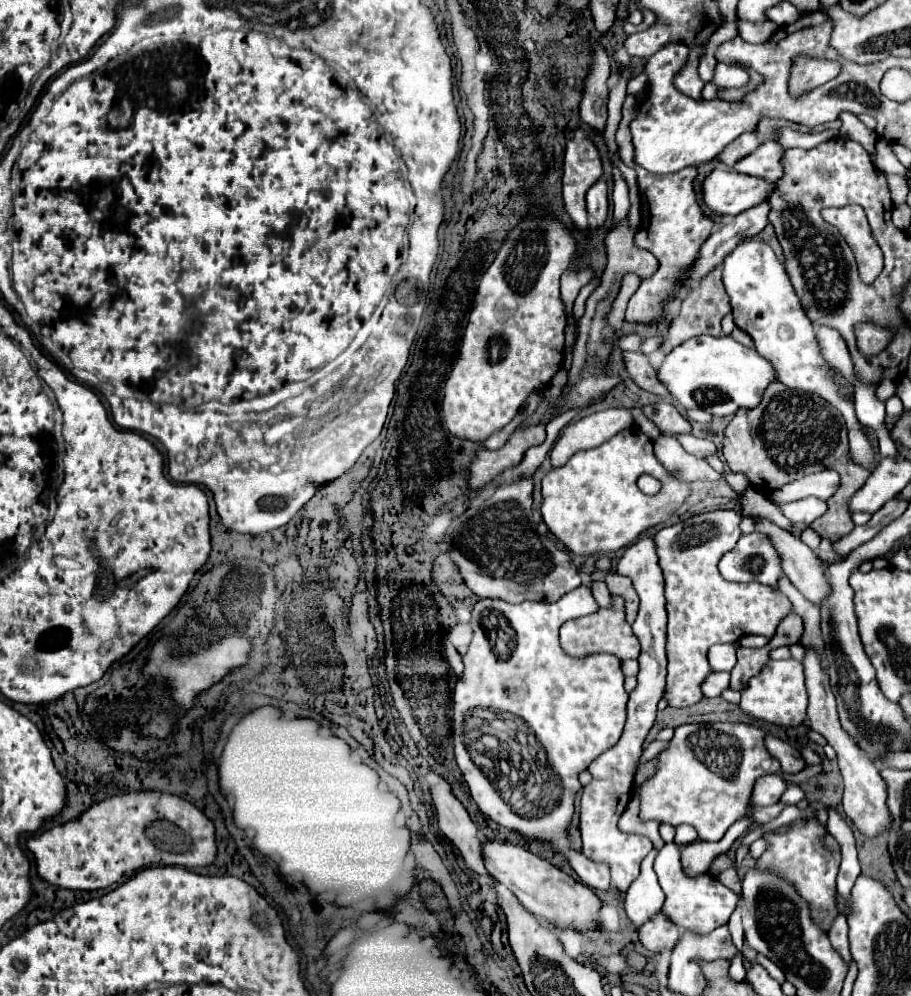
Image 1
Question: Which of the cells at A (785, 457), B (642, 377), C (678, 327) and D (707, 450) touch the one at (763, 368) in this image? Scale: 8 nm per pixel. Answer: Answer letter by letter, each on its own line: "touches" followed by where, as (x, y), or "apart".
A: touches (760, 401)
B: touches (663, 384)
C: touches (694, 337)
D: apart

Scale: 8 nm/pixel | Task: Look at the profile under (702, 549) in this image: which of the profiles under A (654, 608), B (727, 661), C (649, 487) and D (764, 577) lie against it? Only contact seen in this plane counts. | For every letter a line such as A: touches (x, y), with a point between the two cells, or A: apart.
A: touches (658, 564)
B: touches (709, 648)
C: apart
D: touches (740, 581)

